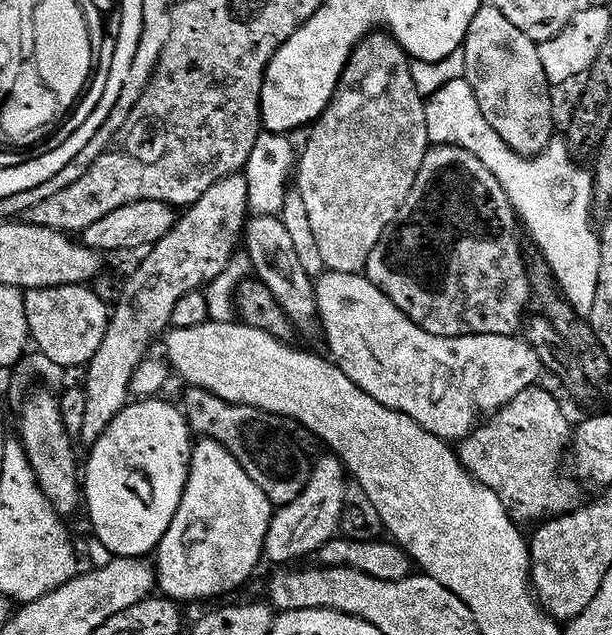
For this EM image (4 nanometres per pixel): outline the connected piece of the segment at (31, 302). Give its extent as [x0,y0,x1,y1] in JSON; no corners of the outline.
[23,285,109,368]

